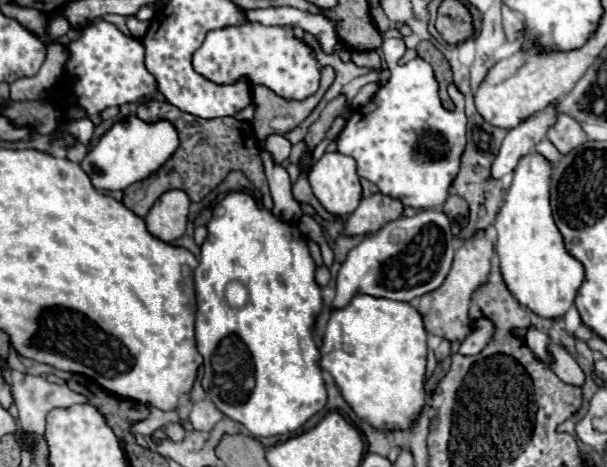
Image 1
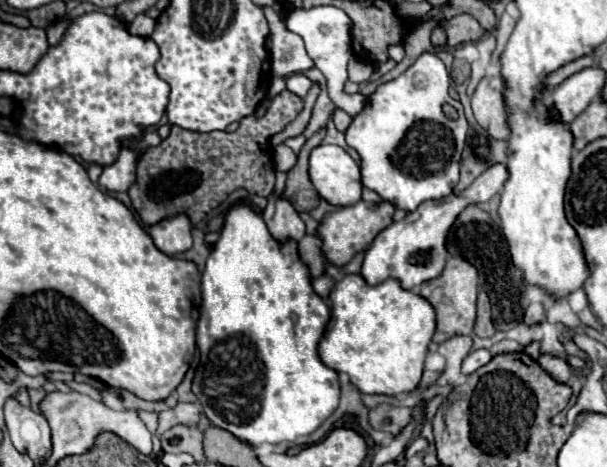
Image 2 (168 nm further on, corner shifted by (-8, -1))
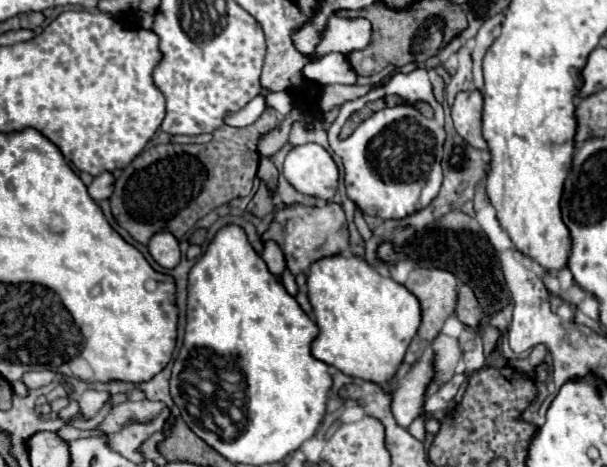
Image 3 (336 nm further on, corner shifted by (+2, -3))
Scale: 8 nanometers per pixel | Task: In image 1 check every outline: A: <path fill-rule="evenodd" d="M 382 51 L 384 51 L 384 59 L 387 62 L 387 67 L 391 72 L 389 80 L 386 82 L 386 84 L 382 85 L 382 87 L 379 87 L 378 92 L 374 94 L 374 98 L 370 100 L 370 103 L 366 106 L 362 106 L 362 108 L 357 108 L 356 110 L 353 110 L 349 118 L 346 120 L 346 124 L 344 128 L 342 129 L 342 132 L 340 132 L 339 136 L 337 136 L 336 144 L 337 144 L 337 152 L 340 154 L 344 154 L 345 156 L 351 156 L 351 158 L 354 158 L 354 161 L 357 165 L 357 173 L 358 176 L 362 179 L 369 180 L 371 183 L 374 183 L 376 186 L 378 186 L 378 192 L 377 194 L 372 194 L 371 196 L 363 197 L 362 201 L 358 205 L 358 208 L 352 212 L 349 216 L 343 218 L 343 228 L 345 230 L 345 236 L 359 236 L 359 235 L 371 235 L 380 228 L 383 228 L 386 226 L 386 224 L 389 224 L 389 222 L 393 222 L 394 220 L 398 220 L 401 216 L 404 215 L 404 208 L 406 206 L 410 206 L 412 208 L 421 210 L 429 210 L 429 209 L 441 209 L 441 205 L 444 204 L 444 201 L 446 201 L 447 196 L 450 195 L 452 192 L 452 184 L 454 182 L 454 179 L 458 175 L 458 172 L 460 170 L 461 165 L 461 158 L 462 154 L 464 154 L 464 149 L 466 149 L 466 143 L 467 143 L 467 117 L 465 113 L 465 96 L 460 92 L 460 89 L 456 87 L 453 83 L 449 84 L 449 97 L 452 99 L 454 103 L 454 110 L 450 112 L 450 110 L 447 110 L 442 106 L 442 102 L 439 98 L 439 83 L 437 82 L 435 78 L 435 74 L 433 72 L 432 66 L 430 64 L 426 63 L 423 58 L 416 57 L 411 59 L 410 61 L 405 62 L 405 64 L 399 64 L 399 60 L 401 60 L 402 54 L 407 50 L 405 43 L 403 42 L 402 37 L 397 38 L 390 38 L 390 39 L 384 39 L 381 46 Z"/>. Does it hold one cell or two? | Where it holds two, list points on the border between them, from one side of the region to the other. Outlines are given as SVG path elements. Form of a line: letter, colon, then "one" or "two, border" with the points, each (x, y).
A: two, border (378, 191), (395, 197), (404, 207)

